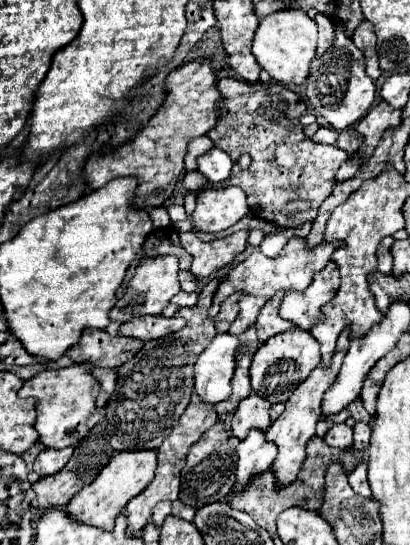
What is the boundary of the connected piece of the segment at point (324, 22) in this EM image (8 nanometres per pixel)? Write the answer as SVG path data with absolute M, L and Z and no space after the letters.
M315 16L315 22L319 26L319 44L317 44L317 52L325 52L325 48L329 46L329 42L333 42L333 20L329 16Z

